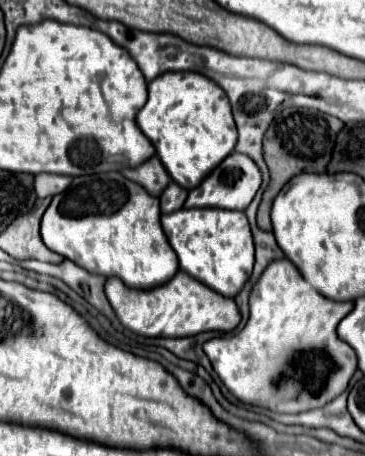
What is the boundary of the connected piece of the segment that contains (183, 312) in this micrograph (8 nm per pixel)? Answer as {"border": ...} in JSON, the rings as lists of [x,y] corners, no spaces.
{"border":[[[177,272],[167,284],[161,284],[151,290],[127,288],[119,278],[107,278],[105,294],[111,302],[119,322],[135,334],[147,338],[183,338],[195,336],[199,332],[231,332],[239,322],[241,314],[233,298],[225,298],[219,292],[213,292],[199,280],[193,280],[185,272]]]}

